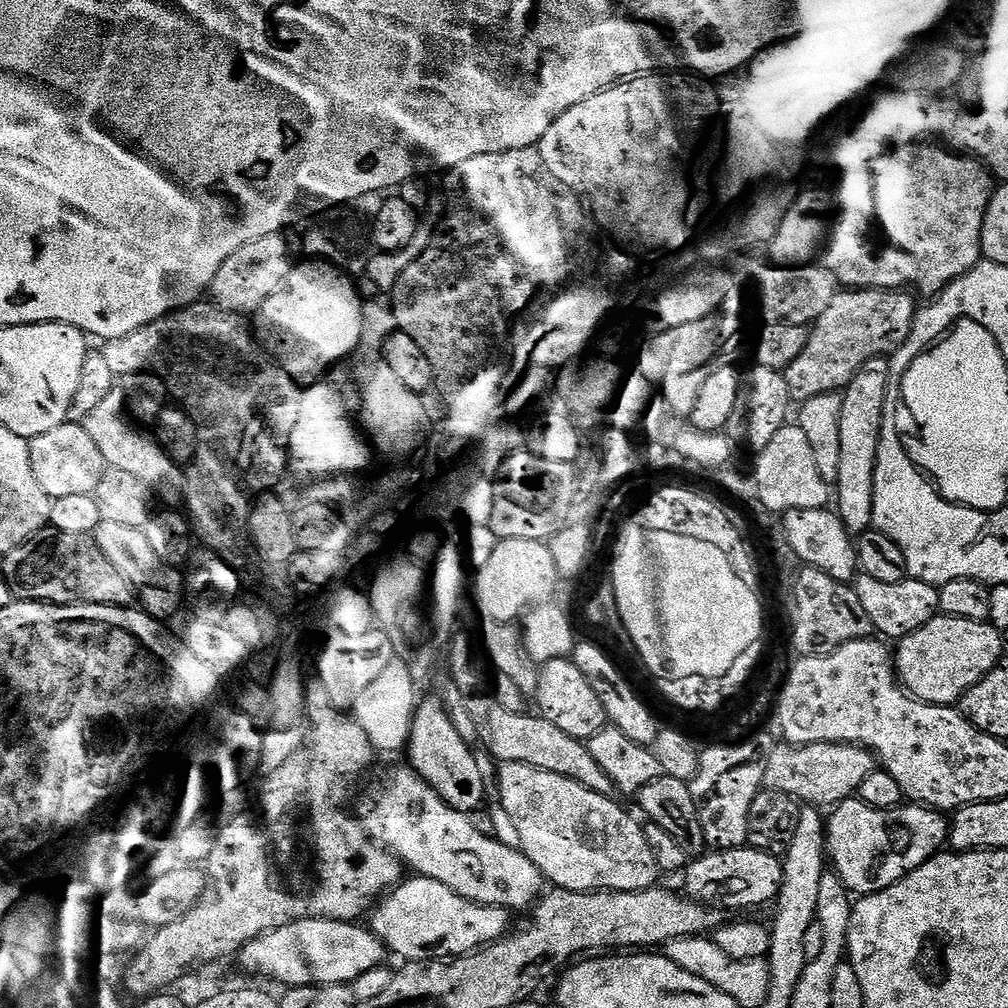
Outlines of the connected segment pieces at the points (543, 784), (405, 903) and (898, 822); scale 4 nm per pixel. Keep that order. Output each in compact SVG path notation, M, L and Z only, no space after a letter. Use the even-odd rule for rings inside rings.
M504 764L501 769L499 807L504 808L510 814L514 826L518 826L520 851L524 853L526 858L530 858L530 862L534 862L534 866L538 866L538 870L543 874L545 881L549 885L555 886L557 889L565 892L641 892L642 890L653 887L657 883L656 876L658 877L658 869L656 867L656 859L650 850L648 839L644 836L642 824L639 824L626 809L619 808L615 804L617 801L613 797L603 796L594 790L584 788L576 780L571 780L558 774L543 772L525 764Z
M416 876L401 883L393 889L391 896L385 897L380 907L371 915L370 930L379 940L383 940L389 953L397 952L404 962L431 962L434 960L447 960L457 956L469 955L489 944L503 940L509 935L507 908L487 908L485 904L475 904L466 898L456 895L437 880L425 876Z
M859 798L843 800L831 809L826 820L827 859L857 897L873 896L894 886L894 882L937 855L949 840L949 817L935 808L911 802L898 808L872 808Z

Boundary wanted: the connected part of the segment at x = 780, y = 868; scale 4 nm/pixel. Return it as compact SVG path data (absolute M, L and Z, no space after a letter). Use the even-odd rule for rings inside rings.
M751 846L726 848L693 859L686 869L687 876L687 895L691 899L721 909L756 908L759 904L771 905L779 897L784 882L784 865L779 855L759 852Z

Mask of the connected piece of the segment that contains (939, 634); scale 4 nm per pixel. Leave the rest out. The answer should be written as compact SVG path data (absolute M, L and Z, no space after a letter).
M937 614L922 630L916 630L914 634L895 645L896 674L901 685L917 700L922 700L925 704L952 706L964 693L969 692L975 684L996 668L1005 655L1004 644L1006 644L1005 637L1000 636L990 622Z

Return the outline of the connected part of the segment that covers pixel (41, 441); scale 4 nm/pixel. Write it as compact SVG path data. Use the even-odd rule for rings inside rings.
M65 422L39 432L31 441L34 472L38 474L42 486L53 494L95 489L106 467L105 449L96 439L93 429L72 423Z

